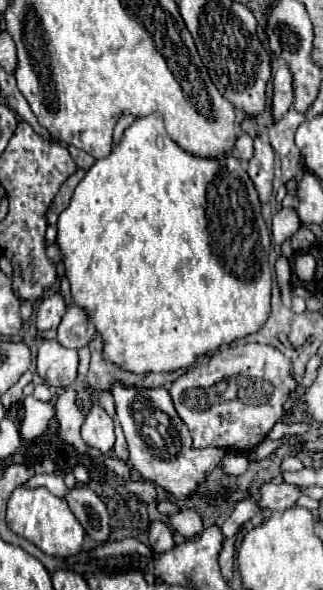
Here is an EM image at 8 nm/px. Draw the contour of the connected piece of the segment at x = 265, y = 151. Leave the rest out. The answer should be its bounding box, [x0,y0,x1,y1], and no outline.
[248,138,274,204]

